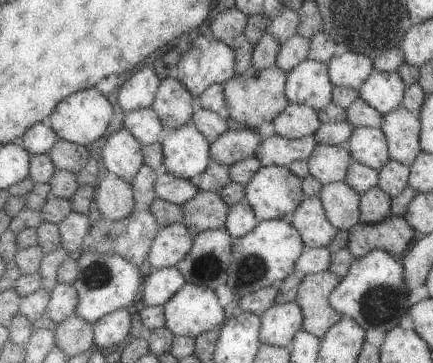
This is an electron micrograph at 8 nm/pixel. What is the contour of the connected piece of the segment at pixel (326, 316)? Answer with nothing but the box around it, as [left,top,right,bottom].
[293,270,341,339]

